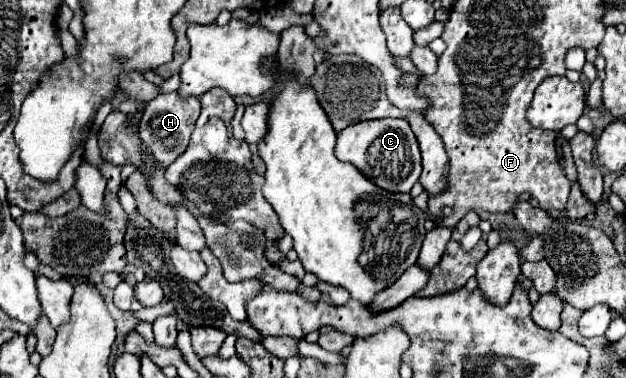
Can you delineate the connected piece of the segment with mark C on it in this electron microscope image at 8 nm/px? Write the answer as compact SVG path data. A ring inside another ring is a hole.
M378 119L348 125L338 133L336 157L352 163L364 177L390 193L410 193L422 171L420 149L406 119Z

